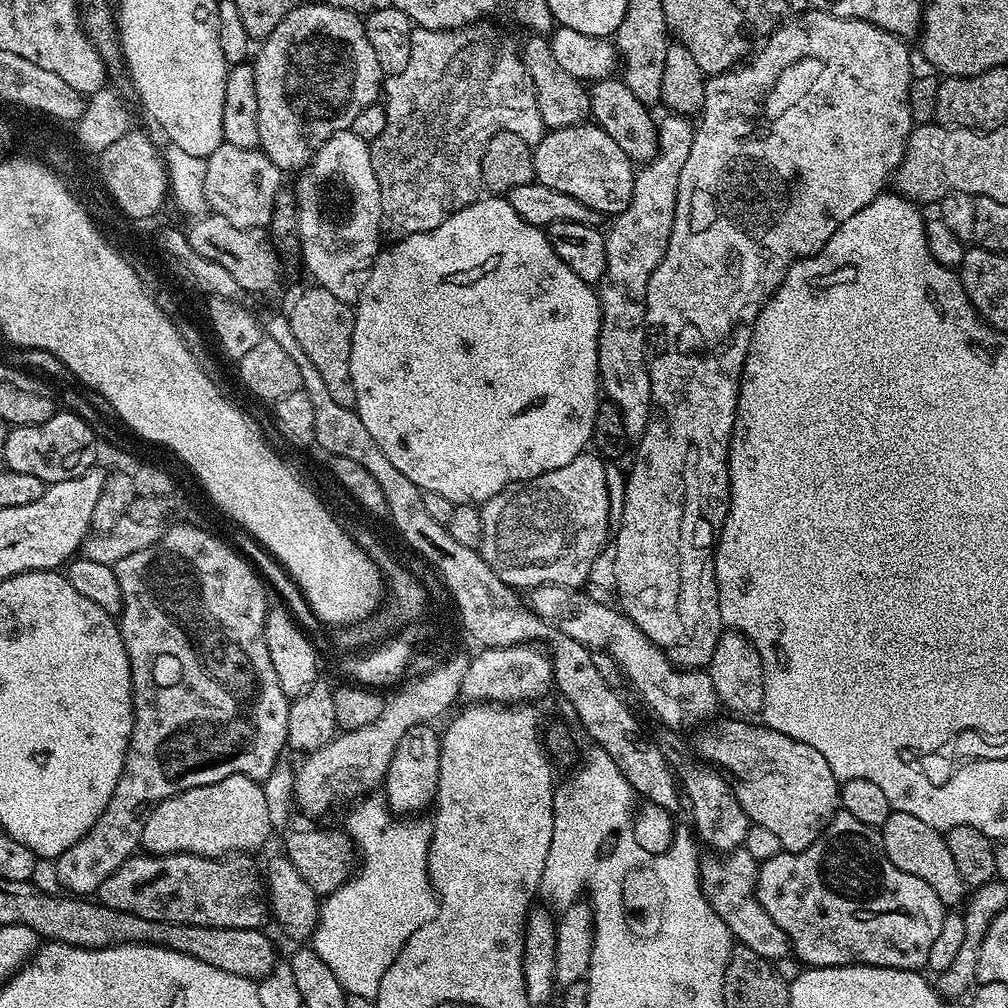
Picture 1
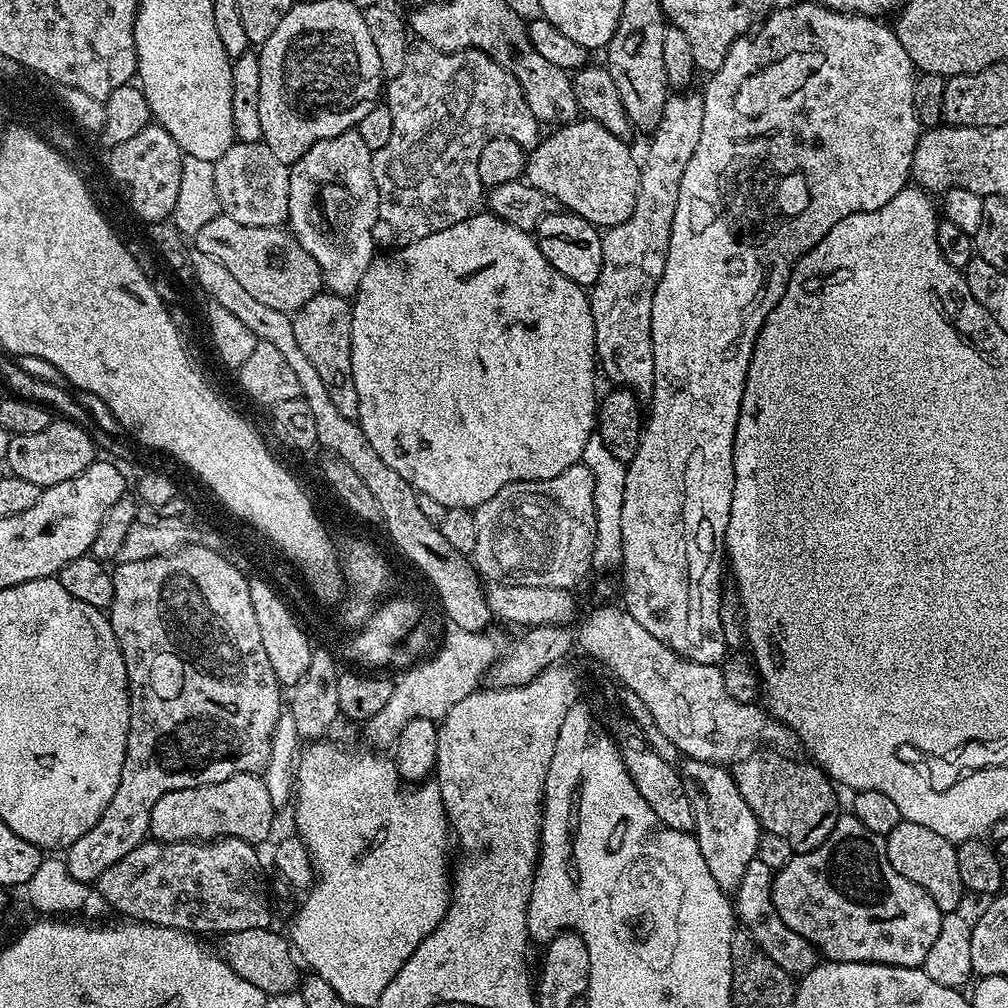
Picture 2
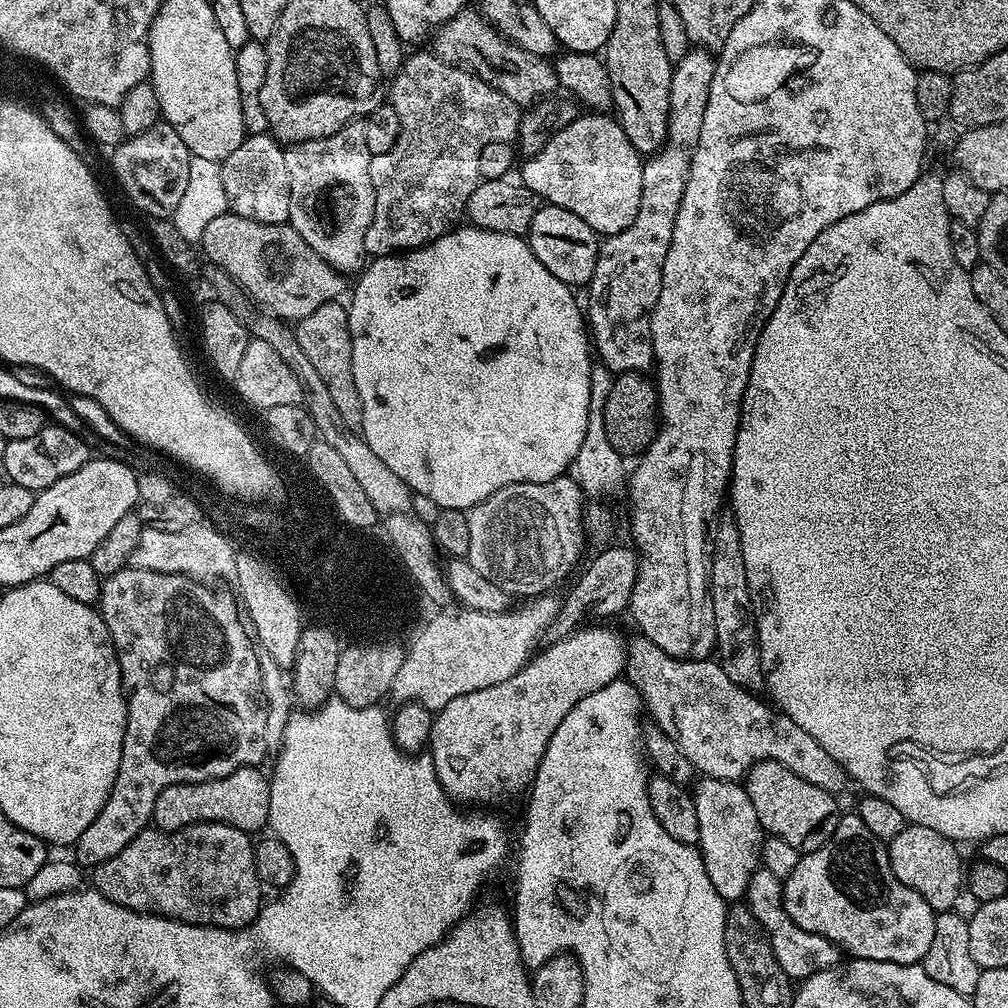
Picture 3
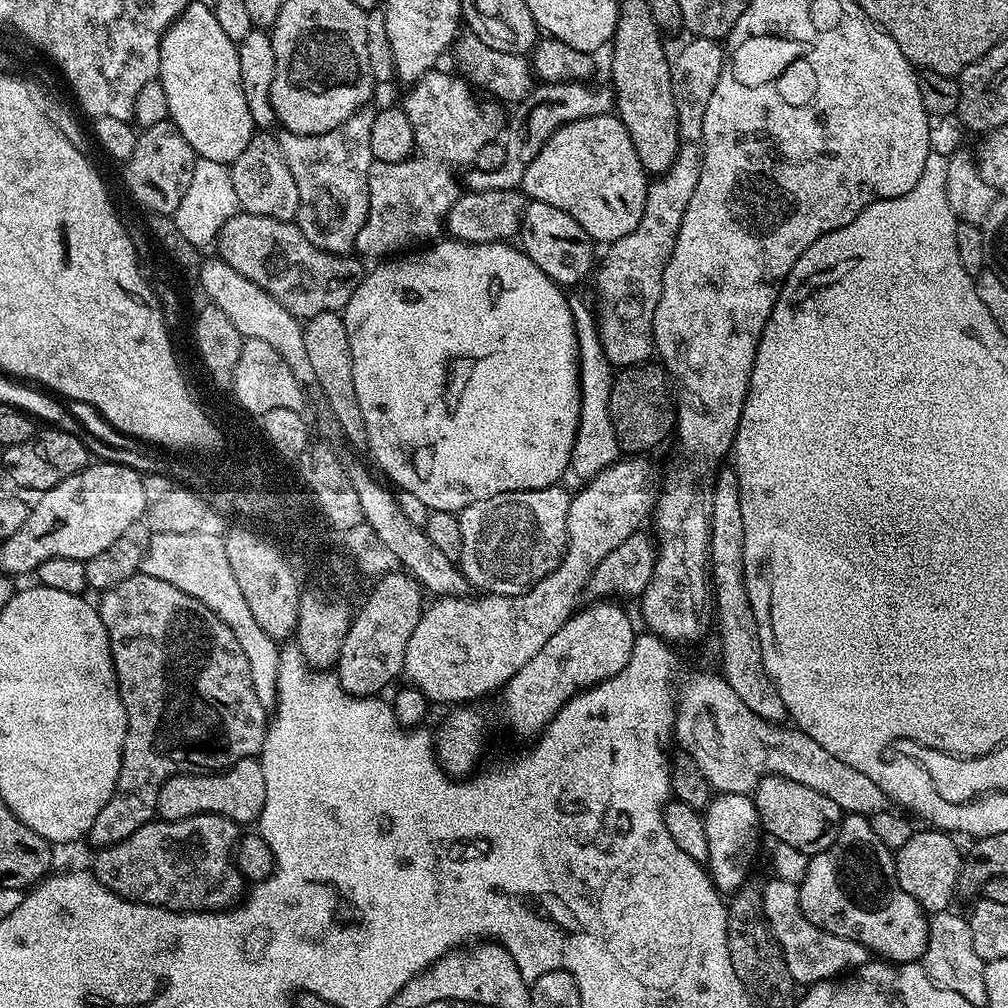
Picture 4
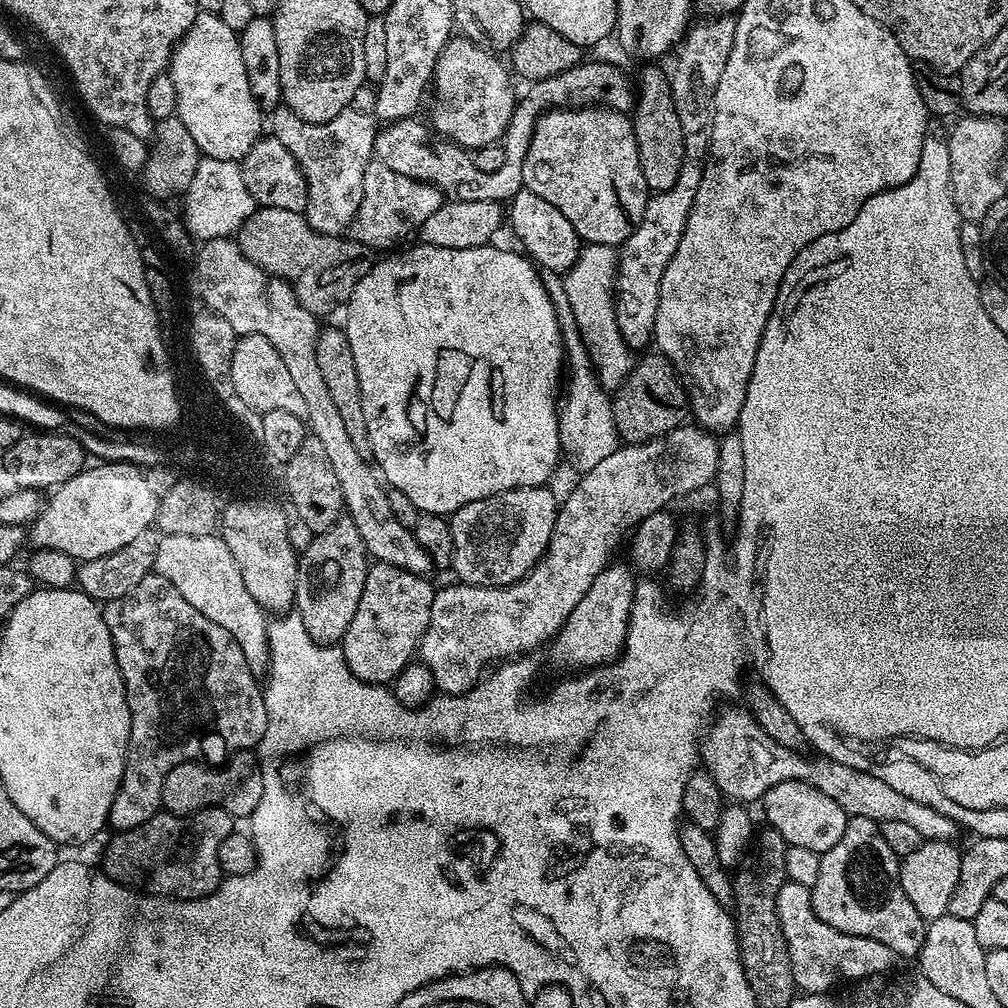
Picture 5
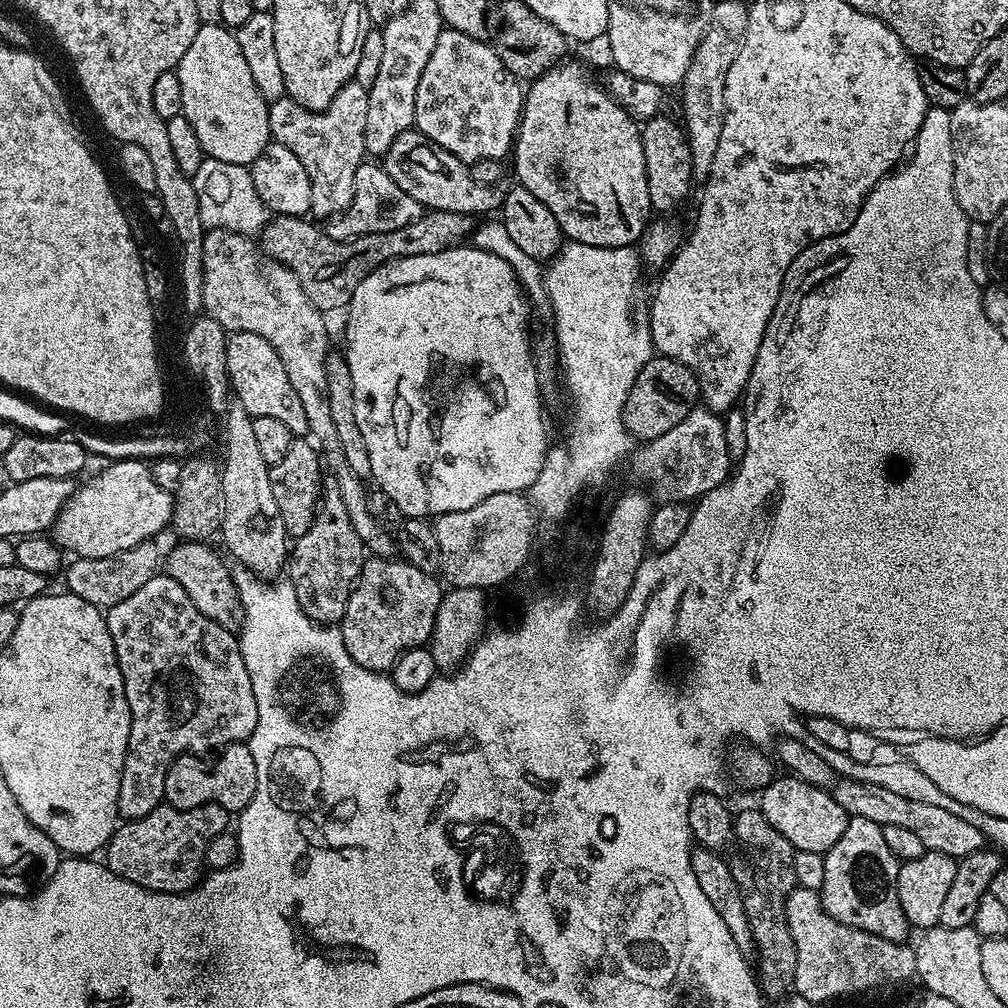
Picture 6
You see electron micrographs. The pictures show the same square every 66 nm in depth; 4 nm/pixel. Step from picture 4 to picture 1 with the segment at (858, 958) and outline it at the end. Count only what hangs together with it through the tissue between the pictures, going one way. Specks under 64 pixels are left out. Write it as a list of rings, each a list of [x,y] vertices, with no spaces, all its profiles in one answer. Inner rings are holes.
[[[716,854],[708,855],[710,856],[700,856],[700,888],[718,918],[722,918],[722,922],[726,922],[726,926],[732,931],[733,937],[743,947],[754,950],[754,954],[773,962],[789,959],[788,935],[781,930],[778,922],[770,918],[770,914],[766,914],[756,897],[757,860],[747,854],[732,854],[727,858]]]

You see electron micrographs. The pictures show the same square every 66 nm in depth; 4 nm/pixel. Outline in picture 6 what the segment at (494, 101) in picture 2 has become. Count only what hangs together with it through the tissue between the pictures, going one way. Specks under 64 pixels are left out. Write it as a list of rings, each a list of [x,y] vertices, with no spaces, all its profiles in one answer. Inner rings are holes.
[[[376,162],[361,164],[356,175],[354,198],[346,211],[327,225],[326,231],[335,240],[352,240],[366,234],[386,234],[402,226],[414,223],[422,214],[422,207],[405,190],[400,190],[390,175]]]

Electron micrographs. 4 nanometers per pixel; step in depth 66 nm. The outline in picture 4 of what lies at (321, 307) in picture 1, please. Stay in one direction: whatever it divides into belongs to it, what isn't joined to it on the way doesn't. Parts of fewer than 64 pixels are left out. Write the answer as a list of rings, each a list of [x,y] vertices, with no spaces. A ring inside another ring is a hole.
[[[323,312],[311,316],[304,324],[306,358],[314,369],[315,387],[320,388],[332,416],[344,436],[356,448],[363,449],[368,443],[366,422],[362,418],[362,406],[358,406],[358,393],[354,391],[354,358],[350,354],[350,338],[346,334],[344,318],[340,312]]]

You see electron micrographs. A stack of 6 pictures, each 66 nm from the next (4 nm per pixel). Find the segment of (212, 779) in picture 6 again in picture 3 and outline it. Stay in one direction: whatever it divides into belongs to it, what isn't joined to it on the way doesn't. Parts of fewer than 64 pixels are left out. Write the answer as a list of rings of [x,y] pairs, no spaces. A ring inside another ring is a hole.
[[[259,767],[239,768],[234,770],[234,774],[226,774],[217,780],[166,786],[166,790],[158,794],[158,802],[154,802],[152,824],[173,833],[205,820],[221,820],[223,824],[256,834],[260,827],[263,829],[267,825],[270,810],[269,777],[260,771]]]

